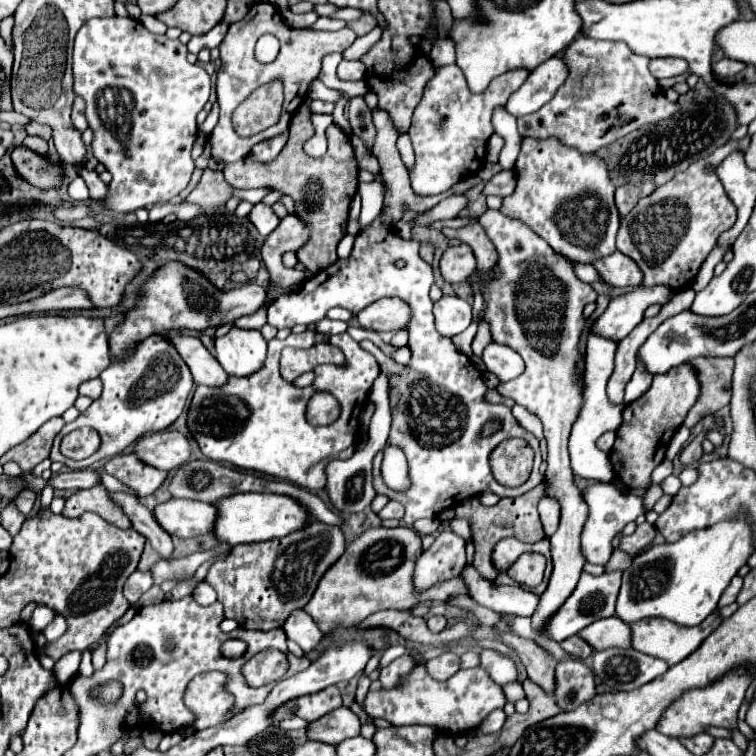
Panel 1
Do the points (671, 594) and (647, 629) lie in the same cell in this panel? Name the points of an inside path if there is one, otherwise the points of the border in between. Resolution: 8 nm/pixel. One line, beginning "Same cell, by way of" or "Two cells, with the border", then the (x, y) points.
Two cells, with the border (630, 625), (647, 618), (664, 618), (683, 626), (698, 626), (717, 610)

